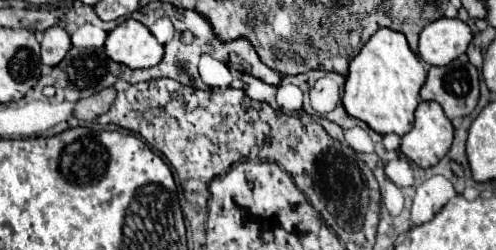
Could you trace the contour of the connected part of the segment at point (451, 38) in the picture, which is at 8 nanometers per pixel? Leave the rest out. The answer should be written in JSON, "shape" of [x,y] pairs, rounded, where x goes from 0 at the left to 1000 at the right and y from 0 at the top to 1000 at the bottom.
{"shape":[[[881,76],[845,140],[845,228],[861,260],[905,260],[913,236],[938,212],[946,164],[954,156],[942,92],[925,76]]]}

